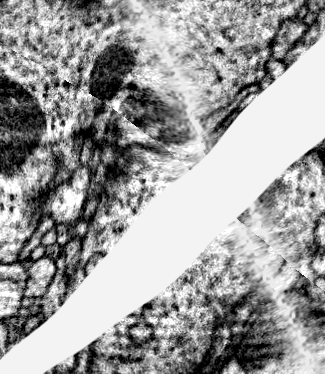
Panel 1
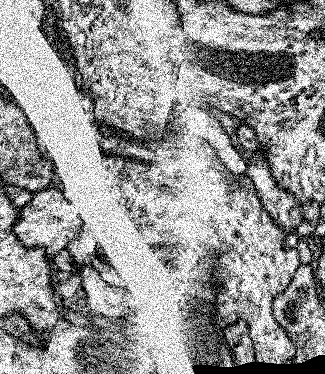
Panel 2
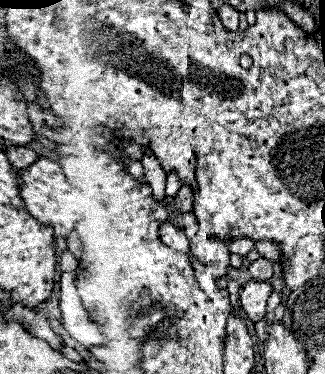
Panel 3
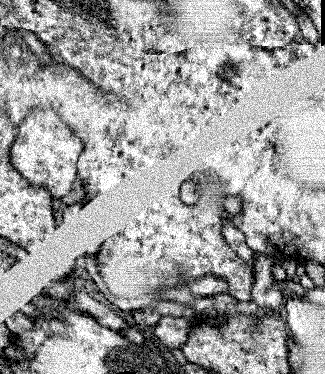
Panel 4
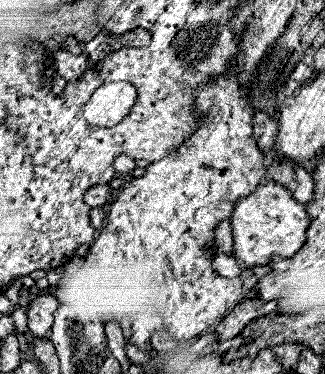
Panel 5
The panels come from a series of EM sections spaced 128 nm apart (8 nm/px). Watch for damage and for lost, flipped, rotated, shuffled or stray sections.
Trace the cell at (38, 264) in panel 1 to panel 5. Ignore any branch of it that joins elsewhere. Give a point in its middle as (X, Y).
(39, 313)

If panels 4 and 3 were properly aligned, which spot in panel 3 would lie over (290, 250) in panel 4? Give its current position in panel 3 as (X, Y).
(245, 236)

